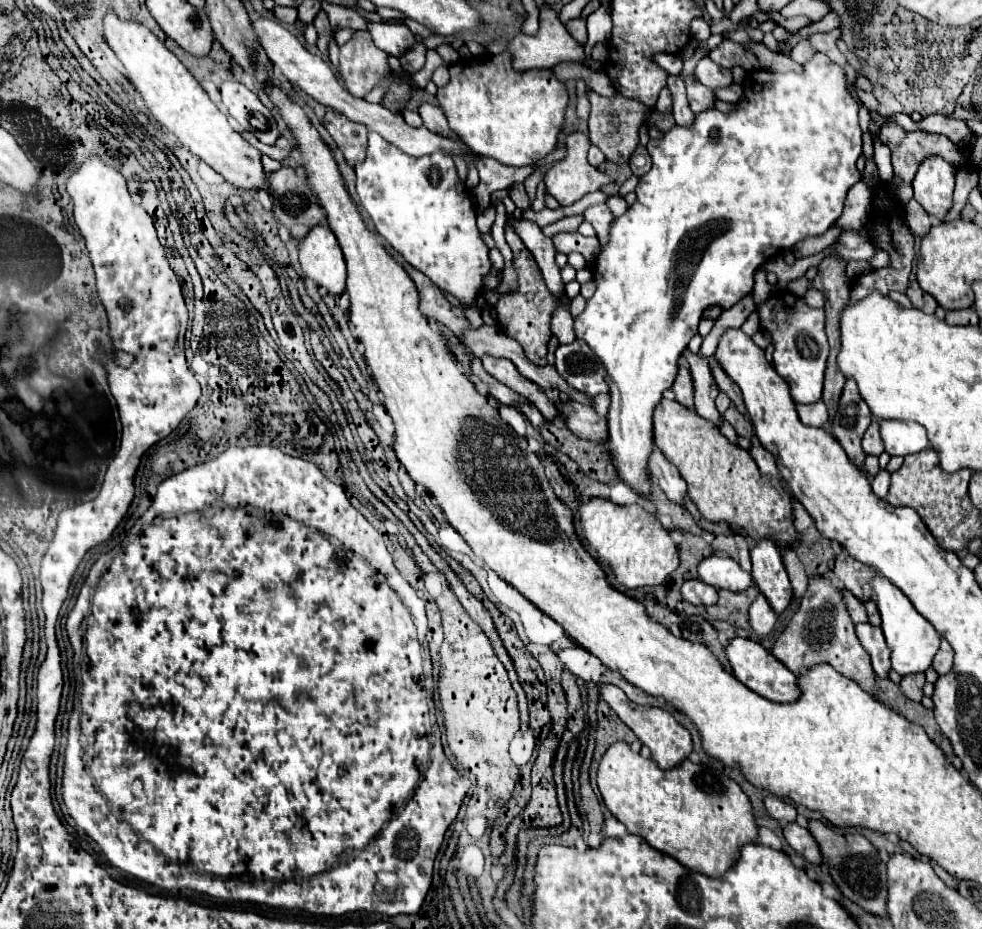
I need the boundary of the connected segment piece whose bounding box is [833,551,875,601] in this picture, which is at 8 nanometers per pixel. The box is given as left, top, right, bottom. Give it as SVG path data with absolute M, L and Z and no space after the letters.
M841 551L835 557L835 567L833 573L837 579L843 583L847 591L851 591L857 599L869 601L871 599L871 589L869 589L869 579L875 575L875 569L855 561L847 551Z

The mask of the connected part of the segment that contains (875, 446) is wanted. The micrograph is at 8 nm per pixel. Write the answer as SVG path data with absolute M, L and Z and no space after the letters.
M873 421L869 425L869 429L865 431L865 437L863 437L863 451L867 455L881 455L885 449L883 449L883 443L881 443L881 435L879 435L879 421Z

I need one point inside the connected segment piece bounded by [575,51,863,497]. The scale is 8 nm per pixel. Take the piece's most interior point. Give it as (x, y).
(724, 195)

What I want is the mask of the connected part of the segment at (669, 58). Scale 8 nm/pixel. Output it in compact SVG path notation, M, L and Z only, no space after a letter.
M658 53L654 56L653 61L665 69L669 74L679 75L683 69L683 61L675 55L667 53Z

